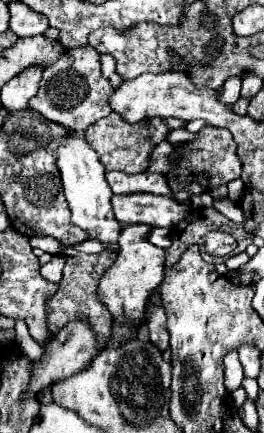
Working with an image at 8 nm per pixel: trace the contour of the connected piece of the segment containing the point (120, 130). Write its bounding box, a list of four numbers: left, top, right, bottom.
[86,113,168,173]

